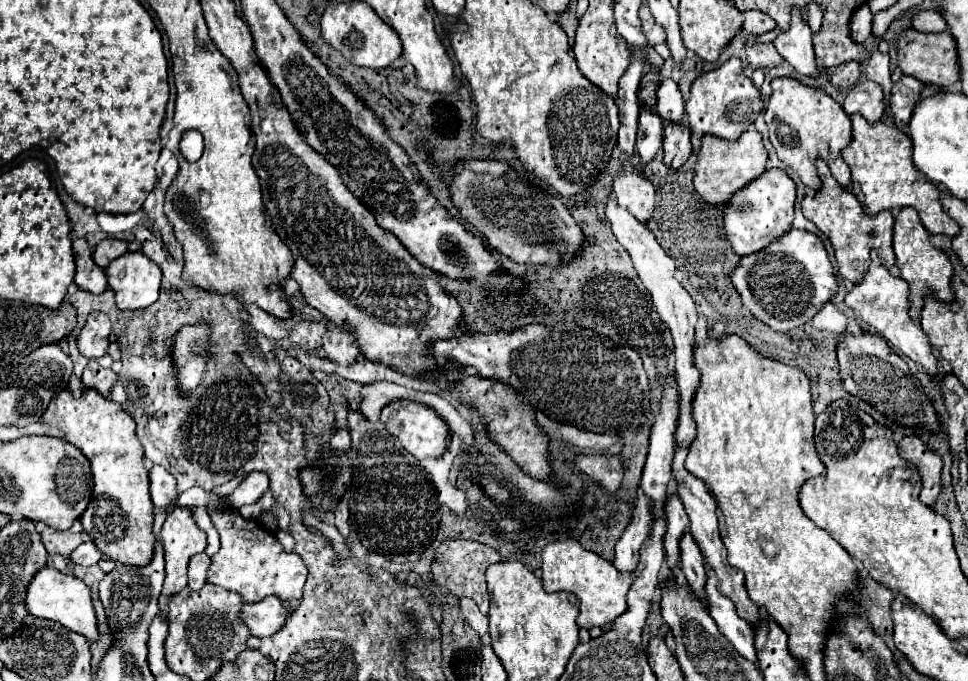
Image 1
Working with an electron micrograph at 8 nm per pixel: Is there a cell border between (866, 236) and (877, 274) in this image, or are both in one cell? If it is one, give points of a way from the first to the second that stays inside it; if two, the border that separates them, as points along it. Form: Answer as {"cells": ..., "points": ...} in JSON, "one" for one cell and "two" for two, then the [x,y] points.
{"cells":"two","points":[[854,284],[859,283],[868,272],[871,263],[871,250],[873,248],[876,249],[878,255],[882,258],[883,264],[887,268],[892,269]]}

